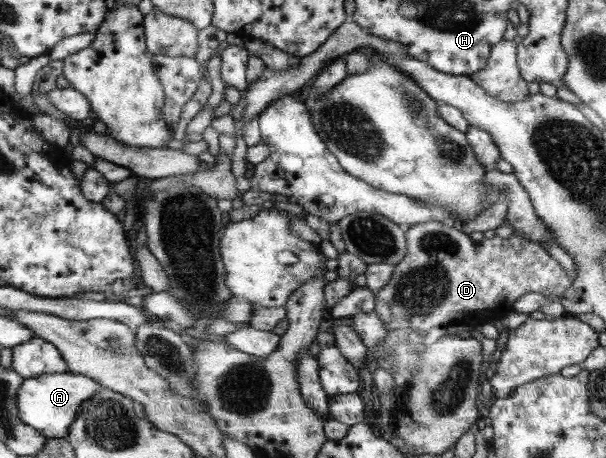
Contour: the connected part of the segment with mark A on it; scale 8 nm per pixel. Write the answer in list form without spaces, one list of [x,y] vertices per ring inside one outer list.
[[[63,372],[40,375],[25,379],[17,392],[17,405],[20,417],[32,428],[38,429],[46,438],[66,438],[69,428],[76,422],[82,404],[101,390],[101,384],[89,376]]]

